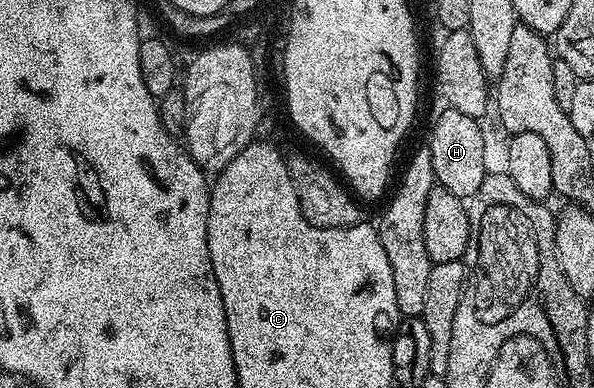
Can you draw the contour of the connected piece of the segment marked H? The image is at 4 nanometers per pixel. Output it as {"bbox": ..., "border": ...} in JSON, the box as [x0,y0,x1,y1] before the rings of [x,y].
{"bbox":[428,107,488,201],"border":[[[446,107],[439,113],[438,120],[430,131],[428,146],[437,186],[448,189],[448,193],[456,193],[456,197],[463,201],[469,200],[478,192],[488,174],[486,139],[482,136],[482,125],[479,120],[468,117],[468,113]]]}

